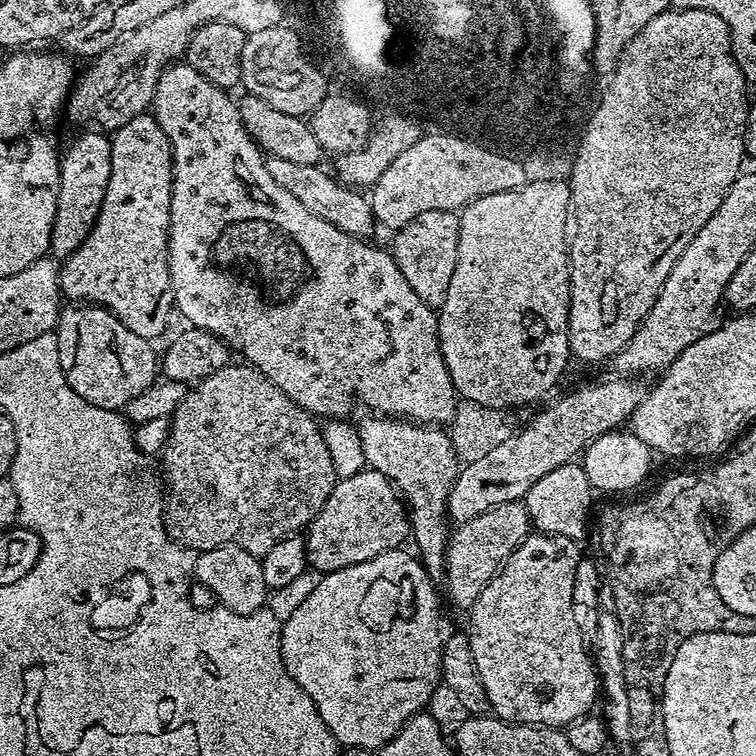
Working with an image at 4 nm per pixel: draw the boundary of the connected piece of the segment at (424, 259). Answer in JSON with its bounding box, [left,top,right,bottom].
[390,210,460,310]

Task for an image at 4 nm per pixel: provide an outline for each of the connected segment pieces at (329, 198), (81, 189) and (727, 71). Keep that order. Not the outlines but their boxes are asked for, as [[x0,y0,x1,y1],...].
[[264,156,377,238],[50,135,112,258],[566,9,749,364]]

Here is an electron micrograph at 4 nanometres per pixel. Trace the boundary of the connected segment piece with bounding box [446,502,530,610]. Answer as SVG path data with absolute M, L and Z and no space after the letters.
M506 502L470 518L470 522L459 525L448 537L446 561L446 585L448 596L461 610L472 607L472 603L486 590L486 586L500 571L512 551L530 535L528 512L520 502Z

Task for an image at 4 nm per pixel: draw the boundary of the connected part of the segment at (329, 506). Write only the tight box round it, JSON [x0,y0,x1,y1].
[304,470,410,574]

